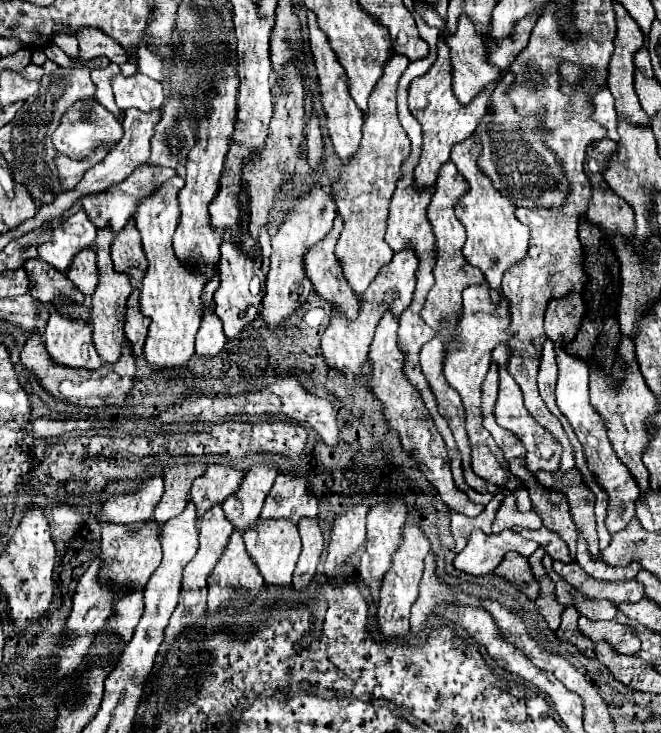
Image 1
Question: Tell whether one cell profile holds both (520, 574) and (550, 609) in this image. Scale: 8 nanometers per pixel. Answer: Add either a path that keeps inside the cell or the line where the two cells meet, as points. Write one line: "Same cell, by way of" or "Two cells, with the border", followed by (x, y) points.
Two cells, with the border (528, 557), (528, 562), (531, 566), (532, 574), (534, 575), (534, 578), (536, 578), (539, 584), (538, 597), (535, 601)

